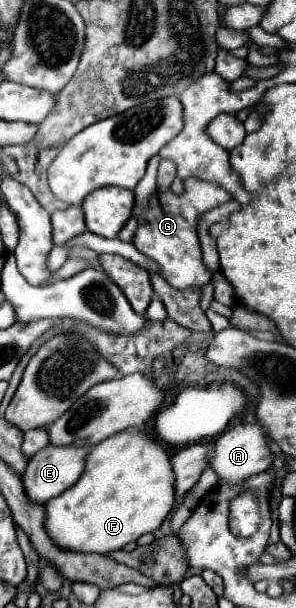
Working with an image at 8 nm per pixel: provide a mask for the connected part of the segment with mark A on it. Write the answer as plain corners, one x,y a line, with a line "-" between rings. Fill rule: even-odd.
238,424
226,430
224,434
216,436
212,440
212,452
208,456
208,464
218,476
218,486
236,486
238,482
244,482
246,478
268,470
268,466
272,464
272,454
264,440
262,426
260,424
244,424
244,426

